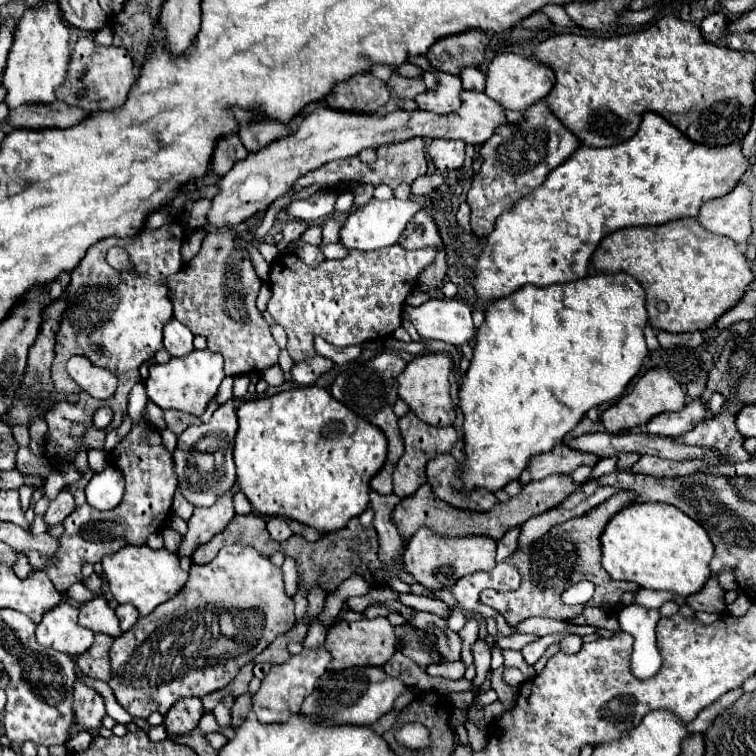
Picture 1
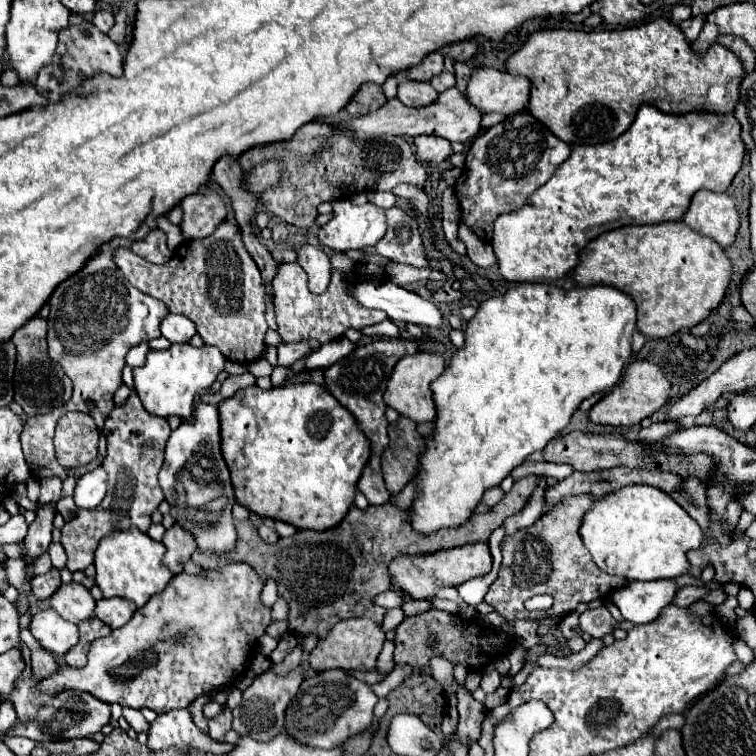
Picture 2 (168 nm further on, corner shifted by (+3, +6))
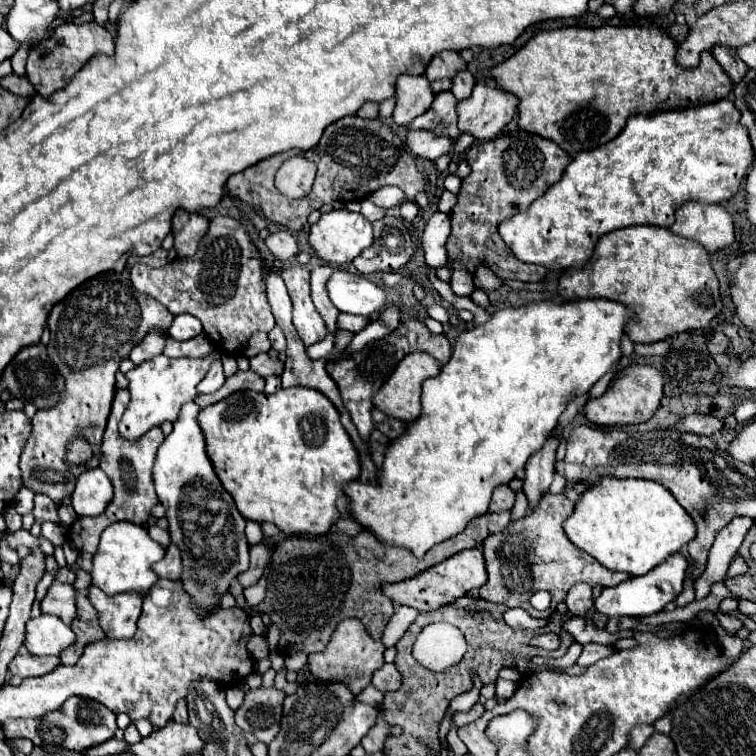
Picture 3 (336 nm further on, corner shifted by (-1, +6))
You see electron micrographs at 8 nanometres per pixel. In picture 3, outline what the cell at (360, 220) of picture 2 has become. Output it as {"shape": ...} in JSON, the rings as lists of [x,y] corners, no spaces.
{"shape":[[[332,210],[320,216],[320,220],[310,228],[310,244],[316,256],[332,262],[332,264],[350,264],[364,248],[368,248],[374,240],[374,228],[368,218],[360,212],[350,210]]]}

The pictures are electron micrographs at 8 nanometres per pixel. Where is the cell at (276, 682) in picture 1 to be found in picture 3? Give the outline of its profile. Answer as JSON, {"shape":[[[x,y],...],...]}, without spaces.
{"shape":[[[276,686],[250,690],[236,710],[236,724],[244,732],[252,732],[260,742],[270,744],[274,736],[280,732],[282,718],[282,702],[286,694]]]}

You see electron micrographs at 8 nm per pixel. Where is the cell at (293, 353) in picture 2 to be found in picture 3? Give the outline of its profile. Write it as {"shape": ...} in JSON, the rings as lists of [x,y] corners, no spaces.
{"shape":[[[274,326],[268,336],[270,336],[270,342],[272,342],[272,348],[276,348],[278,352],[286,350],[286,336],[284,336],[284,332],[278,326]]]}

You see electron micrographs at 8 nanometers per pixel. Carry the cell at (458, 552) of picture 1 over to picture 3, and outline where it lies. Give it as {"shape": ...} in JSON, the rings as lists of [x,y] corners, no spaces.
{"shape":[[[470,548],[470,550],[462,550],[454,556],[450,556],[448,560],[436,564],[434,568],[428,568],[426,572],[420,572],[418,576],[414,576],[410,580],[402,580],[396,584],[384,582],[382,590],[396,604],[406,604],[420,612],[428,612],[428,610],[446,606],[446,604],[466,596],[468,592],[480,588],[486,580],[488,580],[488,574],[486,574],[486,562],[482,556],[482,548]]]}

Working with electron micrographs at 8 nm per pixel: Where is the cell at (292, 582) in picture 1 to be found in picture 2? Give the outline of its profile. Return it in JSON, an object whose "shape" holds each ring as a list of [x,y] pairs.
{"shape":[[[278,598],[272,606],[272,618],[274,621],[281,621],[288,619],[288,604],[283,598]]]}

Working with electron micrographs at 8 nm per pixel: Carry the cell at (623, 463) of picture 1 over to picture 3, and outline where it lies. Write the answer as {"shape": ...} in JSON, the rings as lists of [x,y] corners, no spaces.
{"shape":[[[692,414],[692,416],[686,416],[676,422],[676,428],[688,430],[688,432],[700,434],[700,436],[712,436],[712,434],[720,432],[722,426],[724,426],[722,420],[718,420],[714,416],[702,416],[702,414]]]}

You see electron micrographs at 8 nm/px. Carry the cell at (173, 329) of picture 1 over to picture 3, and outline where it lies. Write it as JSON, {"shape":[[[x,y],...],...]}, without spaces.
{"shape":[[[180,314],[174,318],[168,334],[174,338],[174,340],[190,340],[198,334],[202,334],[202,324],[198,318],[190,316],[190,314]]]}

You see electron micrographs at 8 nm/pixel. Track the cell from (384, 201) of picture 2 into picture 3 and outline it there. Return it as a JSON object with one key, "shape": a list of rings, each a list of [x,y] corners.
{"shape":[[[364,200],[362,202],[362,210],[360,210],[368,220],[378,220],[378,218],[384,218],[386,216],[386,208],[382,208],[382,206],[376,206],[374,202],[370,202],[370,200]]]}

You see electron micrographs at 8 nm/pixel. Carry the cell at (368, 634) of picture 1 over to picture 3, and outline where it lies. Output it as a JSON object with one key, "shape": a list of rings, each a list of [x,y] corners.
{"shape":[[[346,618],[338,624],[338,628],[332,634],[332,640],[322,652],[308,654],[308,668],[316,680],[322,682],[332,682],[332,680],[342,680],[354,694],[360,694],[372,680],[374,670],[382,668],[384,664],[384,644],[380,640],[374,640],[364,624],[354,618]]]}

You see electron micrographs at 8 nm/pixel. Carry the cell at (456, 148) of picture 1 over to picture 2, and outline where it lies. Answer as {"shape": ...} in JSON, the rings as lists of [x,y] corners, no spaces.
{"shape":[[[418,136],[414,138],[416,154],[424,162],[444,162],[452,154],[452,146],[448,140],[438,138],[438,136]]]}

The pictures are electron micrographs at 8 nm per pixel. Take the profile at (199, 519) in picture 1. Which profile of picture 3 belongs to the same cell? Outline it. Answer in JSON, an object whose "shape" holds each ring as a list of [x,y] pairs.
{"shape":[[[170,544],[166,548],[166,556],[152,566],[154,572],[160,576],[160,578],[168,578],[168,580],[178,580],[182,576],[182,556],[178,552],[178,546],[176,544]]]}

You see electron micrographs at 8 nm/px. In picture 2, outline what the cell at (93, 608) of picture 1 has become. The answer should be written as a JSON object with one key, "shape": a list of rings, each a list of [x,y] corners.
{"shape":[[[60,584],[60,588],[50,596],[50,608],[54,608],[64,620],[80,624],[82,620],[94,616],[96,600],[82,584]]]}

